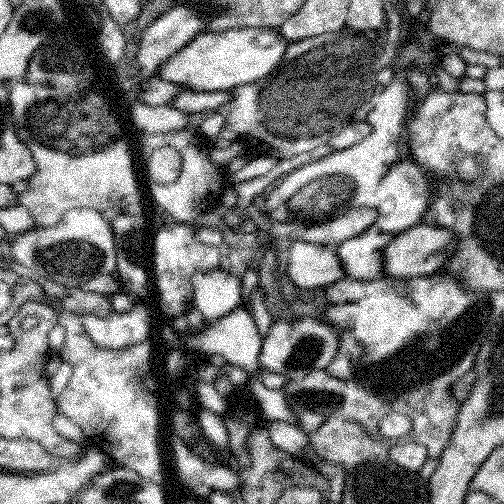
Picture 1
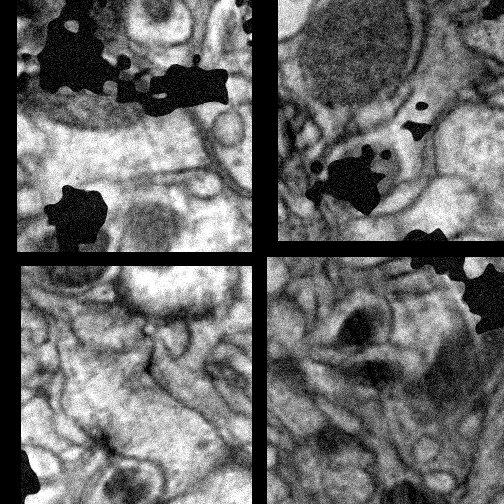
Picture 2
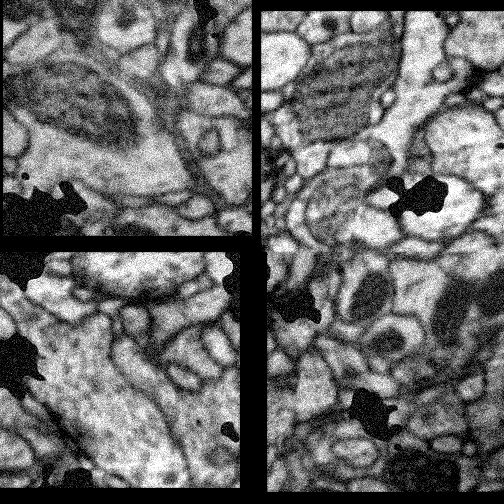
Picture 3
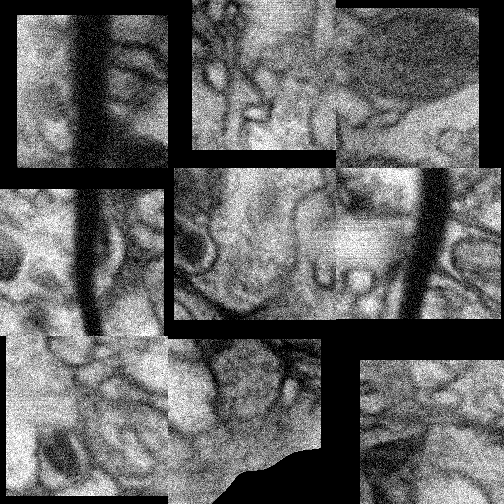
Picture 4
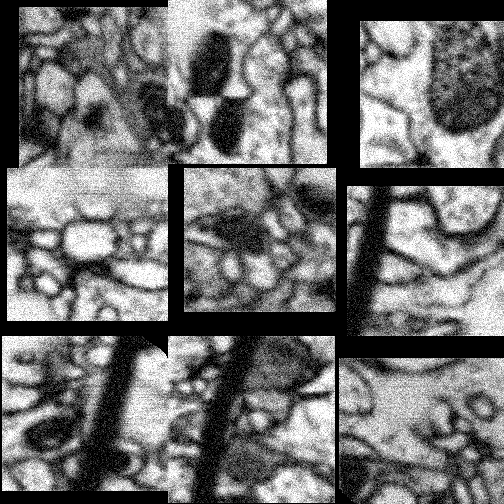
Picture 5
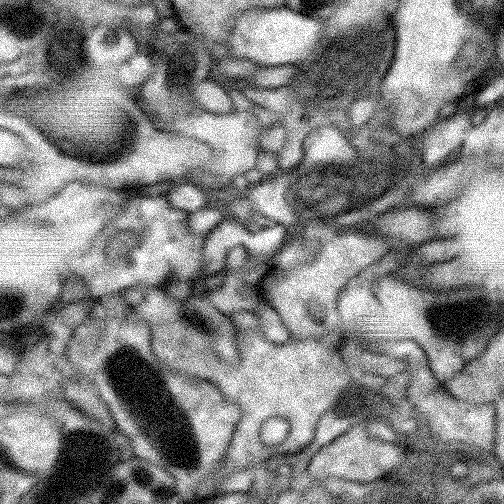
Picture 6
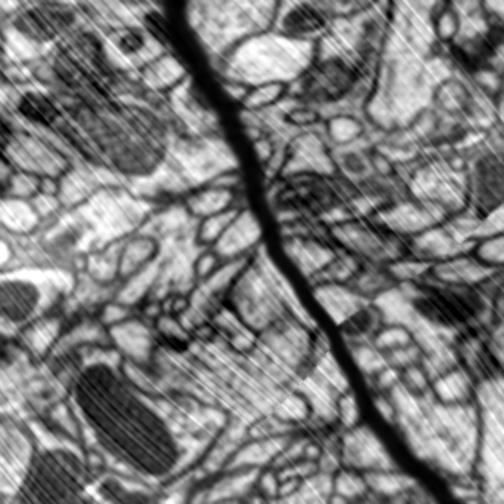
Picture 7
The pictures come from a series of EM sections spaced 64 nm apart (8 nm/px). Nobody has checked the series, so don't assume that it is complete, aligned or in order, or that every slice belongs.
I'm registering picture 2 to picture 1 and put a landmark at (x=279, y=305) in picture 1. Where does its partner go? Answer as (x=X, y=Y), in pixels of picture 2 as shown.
(x=327, y=291)

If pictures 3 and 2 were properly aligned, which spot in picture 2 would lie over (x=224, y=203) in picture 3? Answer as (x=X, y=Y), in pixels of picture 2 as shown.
(x=240, y=188)

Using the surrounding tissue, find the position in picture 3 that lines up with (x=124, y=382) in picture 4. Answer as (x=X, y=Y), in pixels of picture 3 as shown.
(x=304, y=428)

